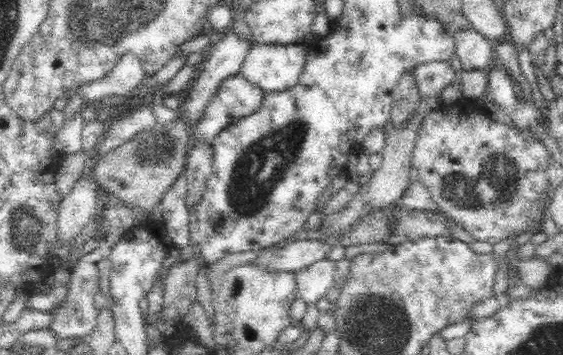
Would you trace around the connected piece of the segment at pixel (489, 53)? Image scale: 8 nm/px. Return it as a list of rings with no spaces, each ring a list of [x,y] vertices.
[[[474,28],[456,31],[454,34],[456,54],[461,66],[466,71],[480,69],[488,71],[493,66],[495,54],[495,41],[486,39]]]

